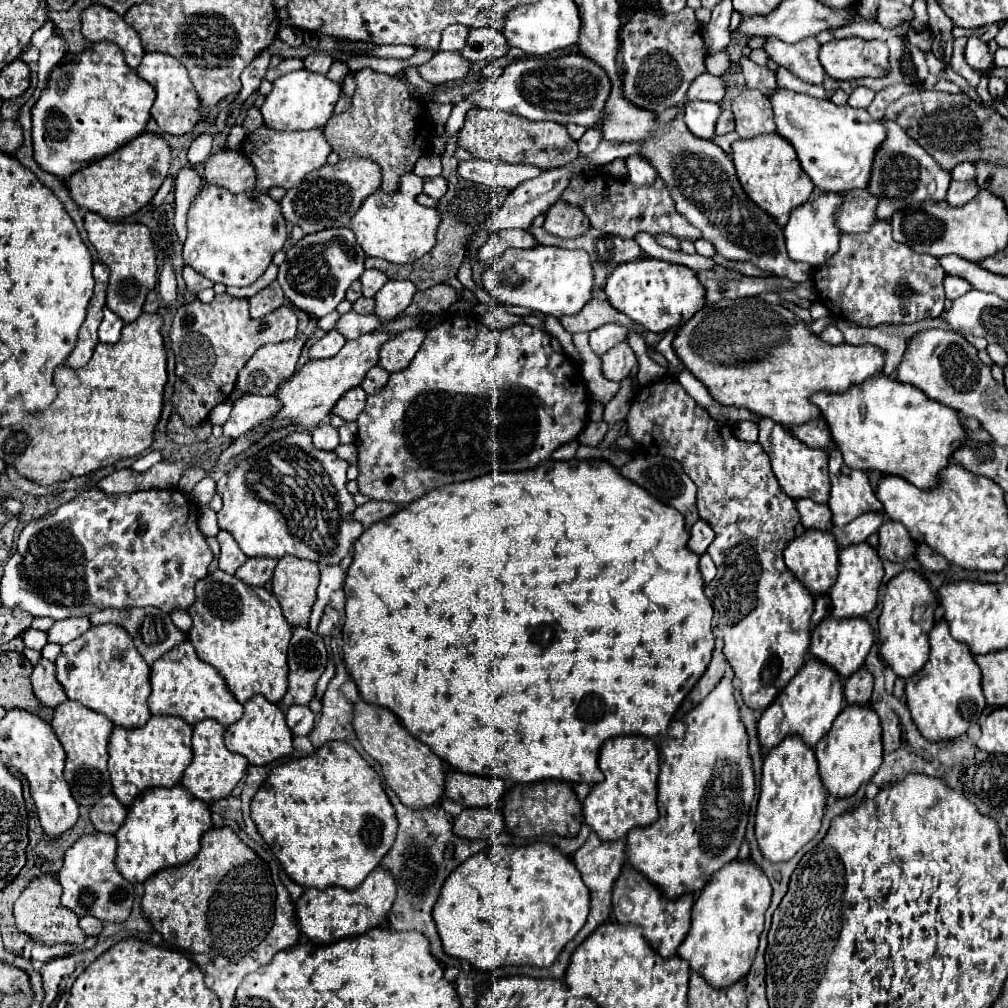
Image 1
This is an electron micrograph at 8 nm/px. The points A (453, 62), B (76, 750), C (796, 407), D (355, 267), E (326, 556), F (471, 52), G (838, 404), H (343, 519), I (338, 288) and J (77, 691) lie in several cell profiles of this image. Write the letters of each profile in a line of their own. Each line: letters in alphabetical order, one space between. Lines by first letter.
A
B
C
D I
E H
F
G
J

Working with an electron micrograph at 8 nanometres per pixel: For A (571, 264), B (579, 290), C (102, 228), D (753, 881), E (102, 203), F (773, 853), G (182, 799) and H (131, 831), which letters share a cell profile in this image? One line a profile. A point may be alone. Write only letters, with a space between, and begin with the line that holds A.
A B
C
D
E
F
G H

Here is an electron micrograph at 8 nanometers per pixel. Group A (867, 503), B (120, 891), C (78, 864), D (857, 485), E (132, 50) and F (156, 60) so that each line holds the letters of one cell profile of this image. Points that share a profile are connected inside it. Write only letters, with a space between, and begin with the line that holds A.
A D
B C
E
F

